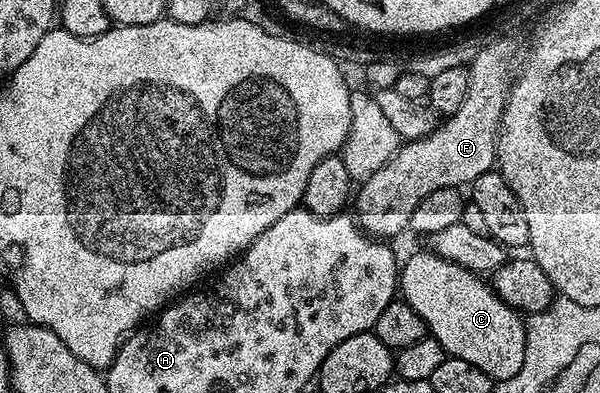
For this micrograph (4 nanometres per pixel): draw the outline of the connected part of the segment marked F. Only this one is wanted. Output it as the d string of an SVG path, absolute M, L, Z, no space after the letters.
M494 39L483 47L468 66L470 82L464 103L428 136L399 144L392 159L365 178L359 189L357 186L352 209L354 205L356 222L363 234L374 239L405 234L420 199L440 191L440 187L469 187L480 175L495 168L502 112L512 84L509 43L506 39Z

